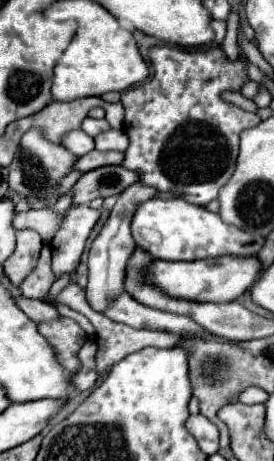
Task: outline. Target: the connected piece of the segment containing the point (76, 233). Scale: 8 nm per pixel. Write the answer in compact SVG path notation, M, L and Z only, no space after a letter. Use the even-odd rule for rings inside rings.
M75 206L67 212L55 238L51 240L51 252L53 252L51 268L55 278L73 272L73 268L79 264L81 252L85 248L85 240L89 238L99 216L101 212L89 206Z

